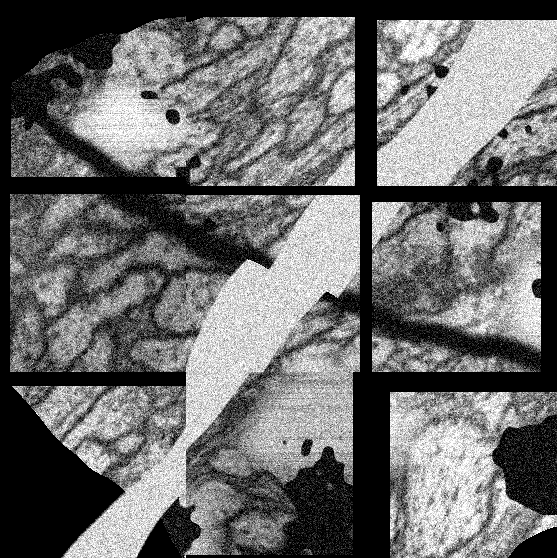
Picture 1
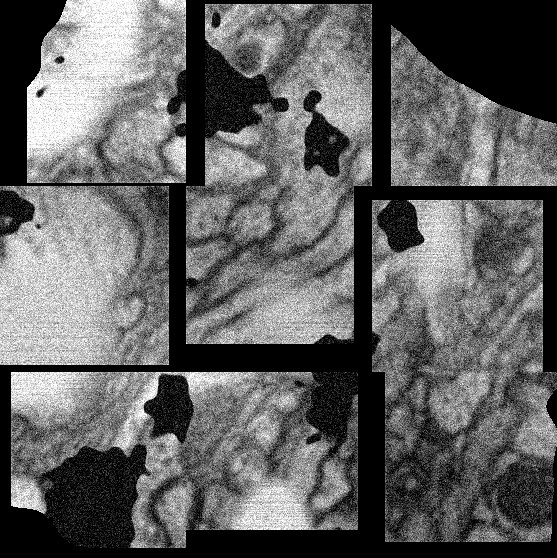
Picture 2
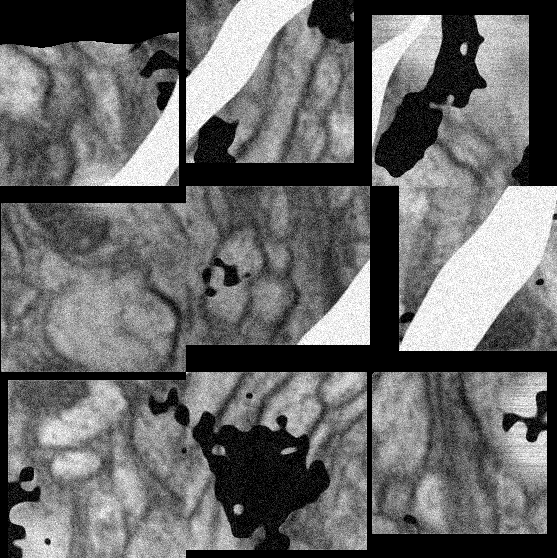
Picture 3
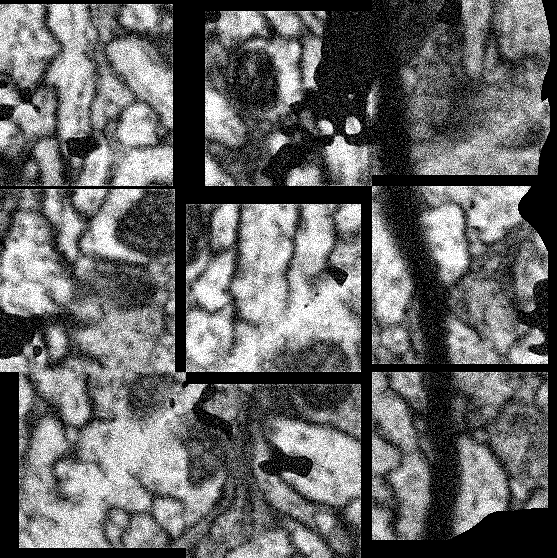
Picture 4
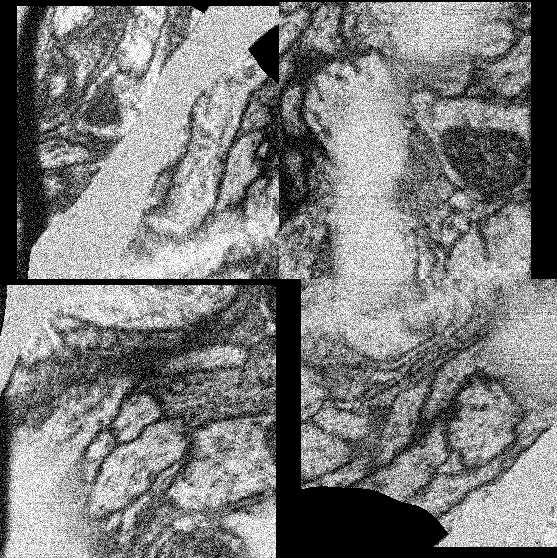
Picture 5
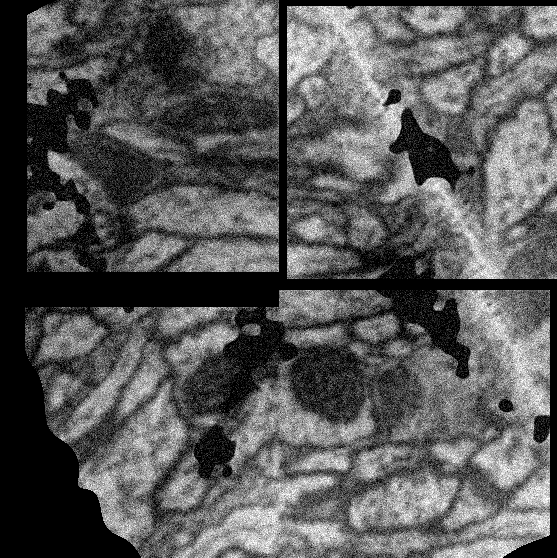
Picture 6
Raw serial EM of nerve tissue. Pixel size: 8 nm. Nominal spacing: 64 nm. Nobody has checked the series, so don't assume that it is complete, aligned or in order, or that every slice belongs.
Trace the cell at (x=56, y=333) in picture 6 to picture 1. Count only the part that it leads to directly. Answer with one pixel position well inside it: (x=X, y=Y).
(x=64, y=344)

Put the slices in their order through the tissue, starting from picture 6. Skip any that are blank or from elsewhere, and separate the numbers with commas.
6, 4, 5, 1, 3, 2

